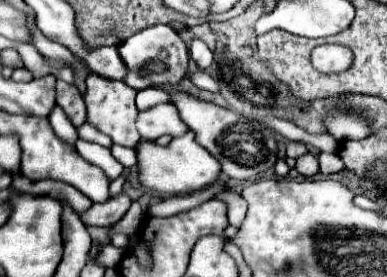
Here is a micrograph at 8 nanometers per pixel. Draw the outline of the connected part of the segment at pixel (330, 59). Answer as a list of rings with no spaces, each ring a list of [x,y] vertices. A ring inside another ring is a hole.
[[[320,45],[312,51],[312,65],[322,73],[338,73],[352,63],[352,51],[342,45]]]

